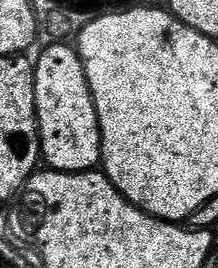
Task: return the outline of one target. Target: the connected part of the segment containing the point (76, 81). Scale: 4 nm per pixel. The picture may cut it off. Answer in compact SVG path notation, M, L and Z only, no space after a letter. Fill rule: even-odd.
M71 44L44 45L43 48L42 57L38 60L34 75L36 122L40 128L40 151L43 164L49 170L58 173L87 173L95 170L102 161L100 156L100 124L80 54Z

